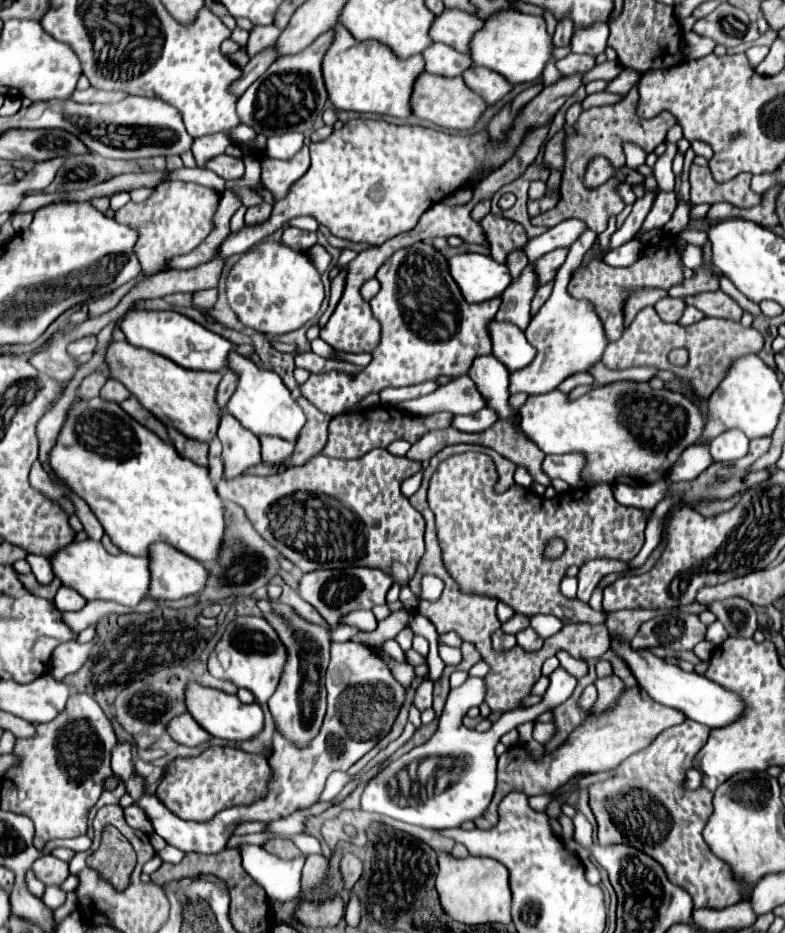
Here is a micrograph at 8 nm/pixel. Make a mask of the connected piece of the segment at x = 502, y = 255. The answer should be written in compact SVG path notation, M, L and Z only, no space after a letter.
M487 214L481 220L481 226L487 234L489 240L489 248L491 248L491 256L493 260L505 264L507 256L515 250L523 250L527 244L527 234L523 230L523 226L519 226L517 222Z

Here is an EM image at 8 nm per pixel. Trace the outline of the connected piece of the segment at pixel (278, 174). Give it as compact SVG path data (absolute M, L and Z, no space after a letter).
M303 146L297 156L289 160L273 160L267 154L259 154L261 162L261 180L267 190L275 196L275 200L287 194L289 186L297 182L309 168L309 148Z

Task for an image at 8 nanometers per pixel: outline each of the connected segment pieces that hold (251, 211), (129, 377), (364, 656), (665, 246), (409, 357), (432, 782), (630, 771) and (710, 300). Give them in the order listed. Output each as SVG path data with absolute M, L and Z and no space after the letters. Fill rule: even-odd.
M261 204L261 206L253 206L253 208L247 208L247 214L245 214L245 222L247 224L251 224L251 226L255 226L257 222L259 224L263 224L265 222L265 218L267 216L271 216L271 204Z
M125 340L109 342L105 350L105 366L111 378L125 384L125 388L141 402L141 406L155 414L165 426L173 426L181 434L201 442L209 442L217 434L221 418L221 412L215 404L215 390L221 378L219 372L197 372L181 368L175 362L155 352L131 346Z
M335 642L331 646L331 662L327 668L327 714L323 726L319 734L303 748L295 746L275 730L275 752L269 758L269 766L273 768L273 780L267 798L263 798L259 804L227 808L209 822L179 820L157 796L151 796L147 792L143 792L143 796L135 804L151 820L153 830L159 836L179 834L179 838L175 840L185 840L185 848L189 848L191 844L195 850L223 850L227 838L231 838L233 830L239 824L248 821L269 824L319 802L329 772L347 770L349 766L353 766L379 742L379 738L383 738L391 730L403 704L403 696L403 686L393 678L385 662L379 660L367 646L355 642Z
M663 240L659 246L649 246L645 250L645 254L631 266L627 268L613 268L601 260L593 260L589 264L585 264L583 268L575 270L567 292L577 298L577 300L589 300L597 312L597 316L603 322L603 330L605 330L605 338L607 342L615 342L617 338L621 338L623 334L623 304L627 298L627 288L663 288L669 290L671 286L679 284L683 280L681 274L681 254L679 248L683 246L683 242L673 244L671 240Z
M417 242L407 250L395 252L377 272L375 276L381 282L379 294L369 302L373 316L381 324L381 340L379 346L371 352L371 362L357 374L345 374L341 370L331 370L325 374L311 374L305 384L301 384L301 396L305 396L317 410L327 416L337 416L343 412L351 412L359 406L359 402L373 394L381 392L383 388L399 388L399 386L413 386L427 380L435 380L437 376L463 376L471 368L471 362L481 354L491 354L491 338L487 334L487 322L499 310L499 298L495 302L479 302L469 304L455 280L449 274L447 260L441 252L437 252L427 242Z
M561 666L550 676L550 684L547 694L543 696L543 702L537 706L523 708L519 712L505 712L501 714L499 722L493 722L493 726L487 732L477 732L471 728L465 728L461 718L461 712L453 712L453 694L449 694L447 704L443 708L443 714L439 718L439 726L435 734L421 746L415 746L411 752L403 754L397 760L391 760L363 790L363 800L367 800L367 810L369 812L379 812L387 814L391 818L403 820L407 824L423 826L423 828L433 828L433 830L443 830L443 828L459 828L467 820L479 818L495 792L495 770L497 770L497 756L495 756L495 746L499 744L501 736L507 734L509 730L517 728L523 722L533 722L539 714L545 710L557 708L563 700L567 700L573 694L573 688L577 685L577 678L570 675ZM431 760L433 768L429 770L429 776L419 772L419 766L413 768L417 762ZM455 770L461 770L459 780L455 782ZM445 778L447 786L439 788L441 780Z
M685 720L683 724L665 730L663 734L657 736L657 740L651 746L621 762L613 778L591 784L589 806L597 820L597 838L601 846L629 844L645 852L665 868L665 874L673 884L681 886L691 894L695 908L719 910L741 902L741 884L731 878L731 870L727 870L727 864L719 862L719 858L713 858L711 850L707 850L707 844L703 842L703 836L701 836L701 830L707 824L707 818L711 816L713 792L707 788L687 790L683 786L687 770L693 768L695 754L707 742L707 734L709 734L709 728L693 720Z
M721 290L697 294L697 296L687 296L685 302L697 306L705 316L713 316L713 318L725 318L725 320L739 322L743 316L741 306Z

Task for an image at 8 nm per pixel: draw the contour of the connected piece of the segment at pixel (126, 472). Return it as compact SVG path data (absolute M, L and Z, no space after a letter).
M99 396L91 400L75 398L57 442L49 452L49 464L57 478L89 504L105 534L119 550L133 556L149 556L151 544L165 542L203 564L211 564L219 558L225 528L223 500L215 492L209 470L181 458L171 444L135 422L117 402L107 402Z

